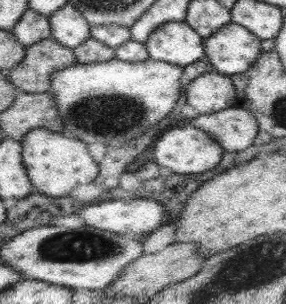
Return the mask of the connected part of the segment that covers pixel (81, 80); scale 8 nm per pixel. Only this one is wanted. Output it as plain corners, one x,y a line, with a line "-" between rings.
116,57
103,62
96,62
91,64
74,64
70,67
60,69
52,74
52,85
51,85
51,93
54,93
54,97
56,97
56,111
60,113
60,119
64,121
64,130
60,131
66,137
71,137
74,139
78,139
78,141
82,141
84,145
92,145
92,143
104,143
107,147
120,147
124,145
124,143
128,143
128,141
133,141
134,139
140,137
140,135
144,135
150,127
154,127
160,119
164,119
174,107
176,107
176,103
180,94
180,87
182,87
182,77
184,76
184,66
174,65
166,63
165,61
156,61
150,57
146,58
146,60
141,62
129,62
122,61

